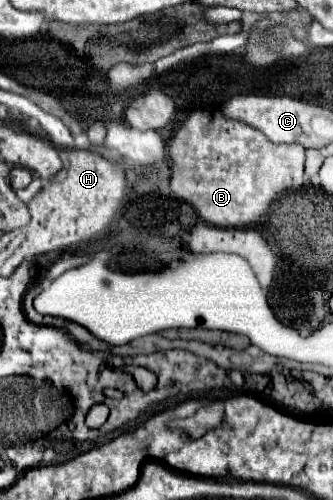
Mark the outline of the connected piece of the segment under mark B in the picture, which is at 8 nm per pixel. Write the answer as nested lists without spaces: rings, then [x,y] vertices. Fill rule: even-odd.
[[[194,111],[190,123],[184,123],[172,137],[168,151],[172,159],[172,177],[170,177],[172,195],[188,201],[206,223],[216,227],[244,227],[248,223],[254,223],[270,209],[270,203],[276,201],[280,193],[284,193],[286,189],[298,189],[306,183],[304,147],[272,143],[270,139],[266,139],[266,135],[262,135],[262,131],[242,121],[228,119],[220,111],[210,115]]]

